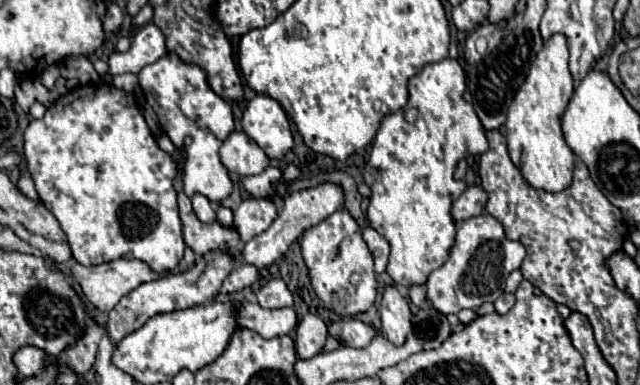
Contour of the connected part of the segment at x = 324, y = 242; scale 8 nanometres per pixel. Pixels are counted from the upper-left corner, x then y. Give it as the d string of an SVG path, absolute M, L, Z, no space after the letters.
M337 210L301 236L301 254L309 270L311 286L327 310L339 316L357 316L367 312L377 296L373 256L361 238L361 230L347 210Z

